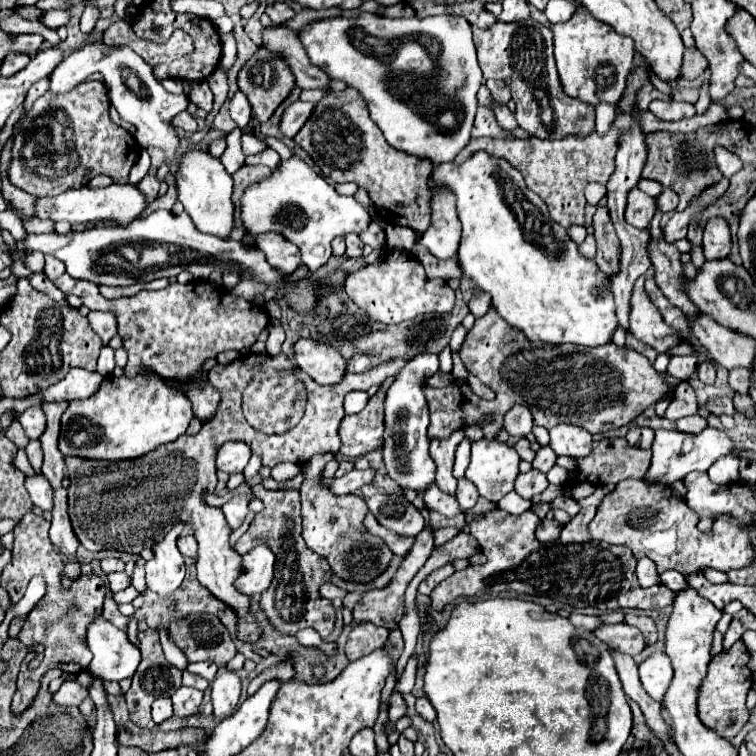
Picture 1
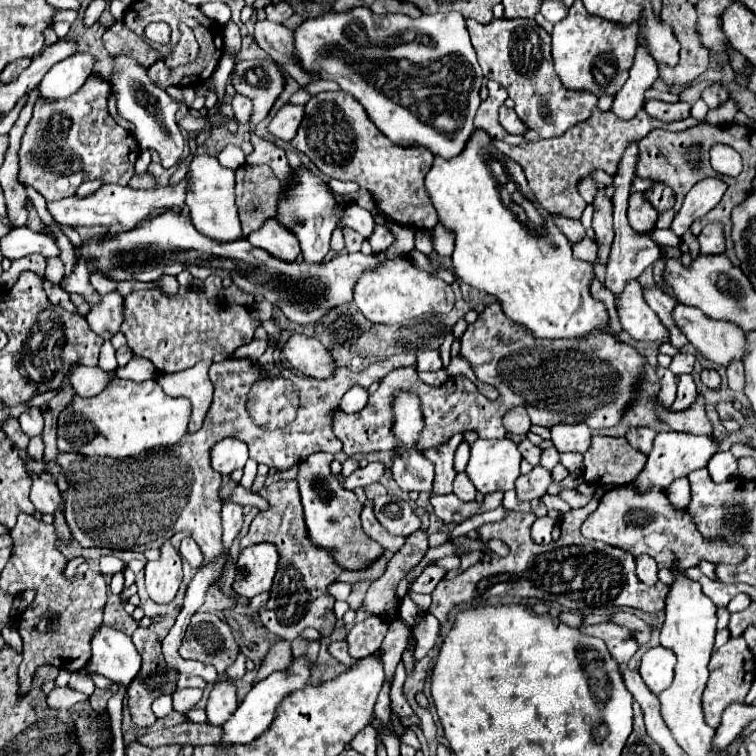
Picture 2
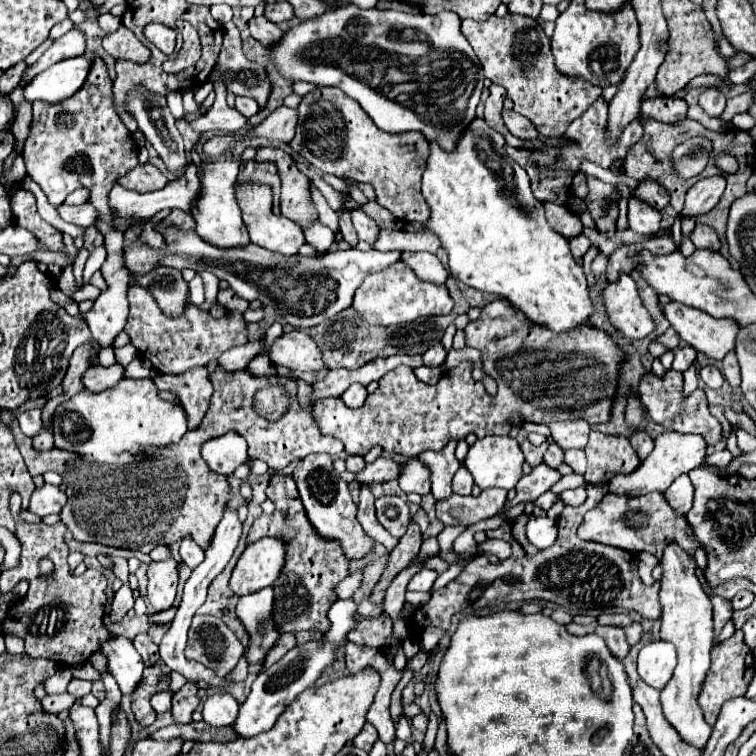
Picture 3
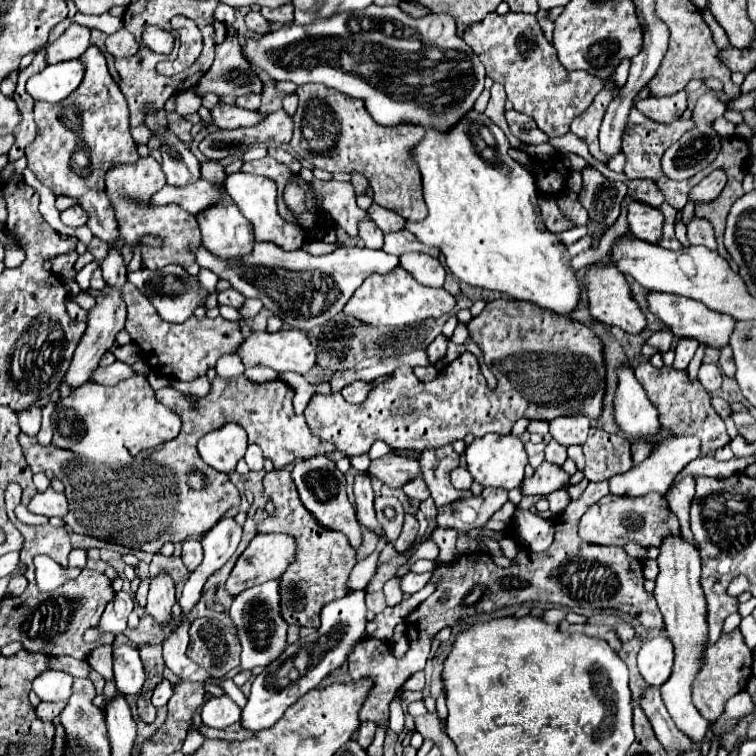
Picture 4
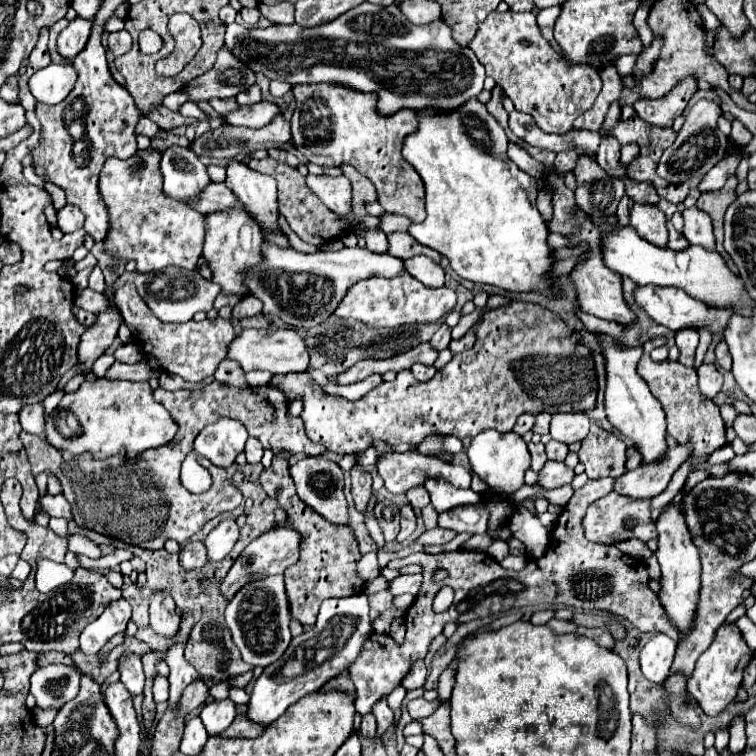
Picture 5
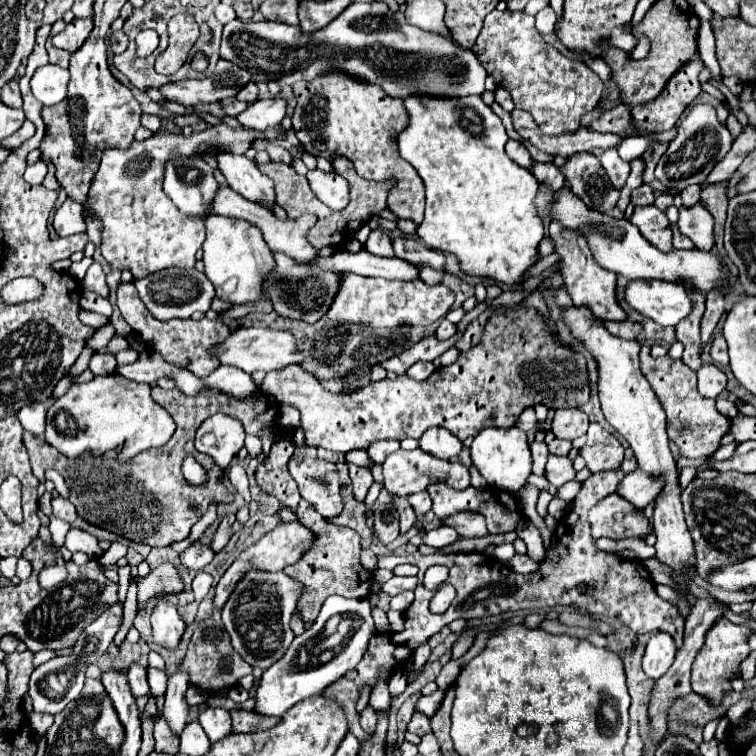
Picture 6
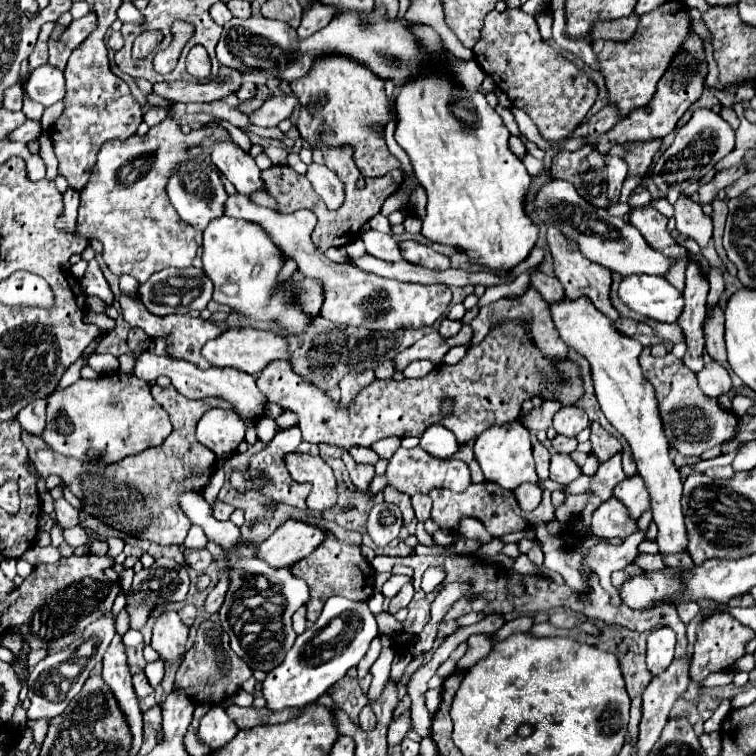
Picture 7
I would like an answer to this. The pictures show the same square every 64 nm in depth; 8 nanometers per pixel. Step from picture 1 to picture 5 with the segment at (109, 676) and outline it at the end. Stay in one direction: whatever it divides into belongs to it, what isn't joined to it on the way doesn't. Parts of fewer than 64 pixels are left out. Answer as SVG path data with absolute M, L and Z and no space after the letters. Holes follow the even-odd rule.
M124 654L120 658L120 682L126 686L126 690L136 696L144 690L144 670L142 662L134 654Z

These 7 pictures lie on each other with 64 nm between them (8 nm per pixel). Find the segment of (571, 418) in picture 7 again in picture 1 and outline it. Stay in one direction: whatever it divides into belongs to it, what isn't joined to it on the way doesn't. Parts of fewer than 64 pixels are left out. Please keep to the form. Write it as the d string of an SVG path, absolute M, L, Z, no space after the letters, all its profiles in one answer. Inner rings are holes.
M558 424L550 430L550 448L558 456L574 456L582 458L590 454L592 450L592 434L586 432L586 428L570 426L570 424Z

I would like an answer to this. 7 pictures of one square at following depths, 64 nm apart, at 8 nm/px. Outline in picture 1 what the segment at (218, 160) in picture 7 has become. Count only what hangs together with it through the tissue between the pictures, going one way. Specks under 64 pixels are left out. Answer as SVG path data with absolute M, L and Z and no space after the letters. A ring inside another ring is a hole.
M264 232L256 236L256 246L266 254L266 260L280 268L284 274L292 274L300 264L300 252L298 246L290 244L282 234L278 232Z

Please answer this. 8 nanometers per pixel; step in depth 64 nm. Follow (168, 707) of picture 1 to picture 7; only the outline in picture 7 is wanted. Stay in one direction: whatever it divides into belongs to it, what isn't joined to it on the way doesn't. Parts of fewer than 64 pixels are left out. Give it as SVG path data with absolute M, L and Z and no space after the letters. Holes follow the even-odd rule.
M162 660L148 662L144 668L144 674L152 686L158 686L162 682L162 676L164 676L164 662Z

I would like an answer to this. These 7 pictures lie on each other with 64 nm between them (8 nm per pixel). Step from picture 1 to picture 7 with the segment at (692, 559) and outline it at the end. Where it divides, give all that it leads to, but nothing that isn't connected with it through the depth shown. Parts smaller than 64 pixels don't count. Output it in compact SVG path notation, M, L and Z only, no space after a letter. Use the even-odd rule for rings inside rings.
M612 496L602 502L592 514L592 534L602 538L628 538L636 532L636 520L628 516L628 510Z

